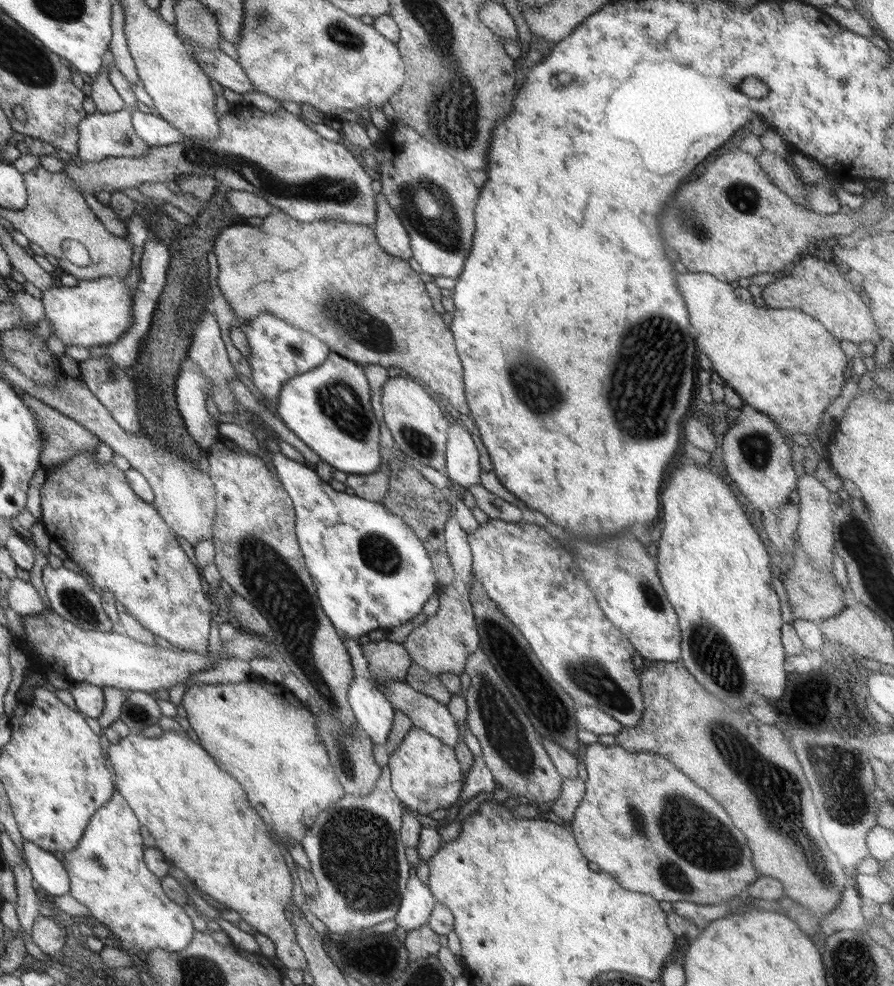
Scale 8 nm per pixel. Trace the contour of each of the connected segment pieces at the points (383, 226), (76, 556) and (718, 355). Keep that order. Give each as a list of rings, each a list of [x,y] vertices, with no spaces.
[[[376,191],[376,219],[373,224],[377,244],[391,256],[406,260],[412,257],[409,235],[395,212],[384,199],[383,194]]]
[[[77,451],[69,458],[45,470],[39,488],[42,527],[50,540],[59,544],[69,560],[82,570],[94,587],[111,592],[116,602],[124,606],[145,630],[160,636],[174,649],[191,649],[207,653],[209,626],[213,624],[213,604],[201,589],[201,578],[195,565],[175,539],[174,532],[165,524],[150,504],[133,494],[124,472],[109,461],[98,463],[95,451]]]
[[[675,273],[674,283],[687,311],[688,331],[697,342],[698,349],[711,362],[712,371],[733,389],[743,404],[765,413],[788,436],[806,435],[810,444],[821,424],[824,409],[840,396],[843,372],[850,365],[850,360],[839,348],[838,340],[818,320],[798,310],[757,307],[753,303],[738,301],[728,283],[710,274]]]

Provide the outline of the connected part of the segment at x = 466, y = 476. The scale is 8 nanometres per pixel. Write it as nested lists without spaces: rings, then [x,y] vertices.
[[[449,421],[445,441],[445,475],[449,481],[463,491],[479,482],[479,454],[463,424]]]

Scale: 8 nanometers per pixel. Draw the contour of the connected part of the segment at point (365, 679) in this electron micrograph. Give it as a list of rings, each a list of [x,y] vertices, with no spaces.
[[[340,636],[343,641],[345,650],[350,656],[350,663],[353,669],[353,678],[350,680],[347,691],[348,703],[350,704],[354,719],[358,726],[375,744],[386,744],[387,733],[393,724],[394,708],[391,703],[382,696],[381,692],[376,689],[375,680],[368,671],[366,658],[362,655],[362,648],[359,643],[349,640],[347,636]]]

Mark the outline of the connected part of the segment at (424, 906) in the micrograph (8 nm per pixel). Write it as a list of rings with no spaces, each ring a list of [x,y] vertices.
[[[410,872],[394,921],[405,934],[426,924],[435,904],[430,890]]]

